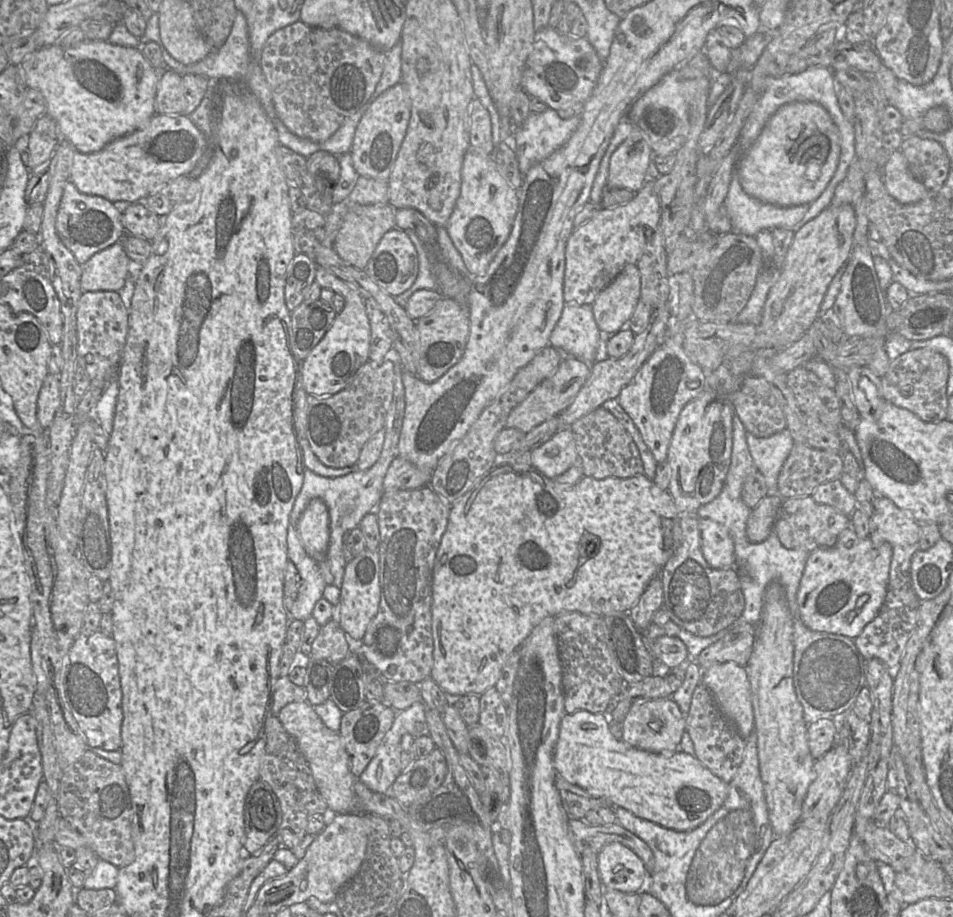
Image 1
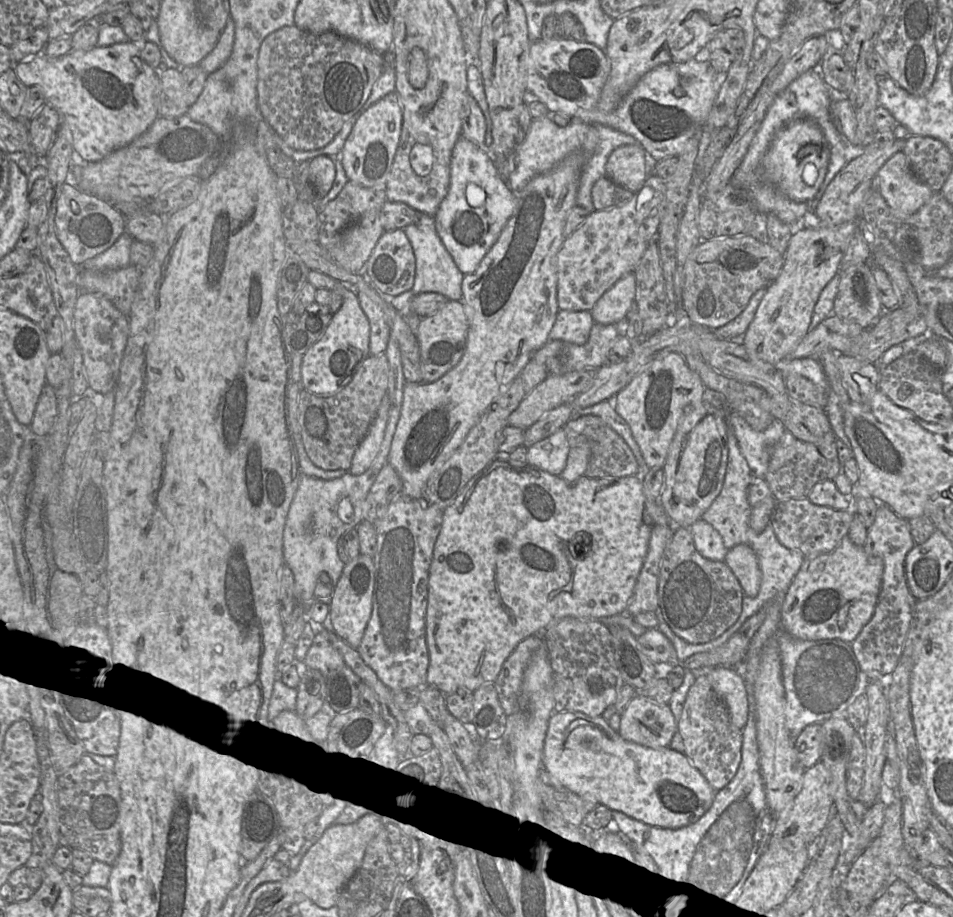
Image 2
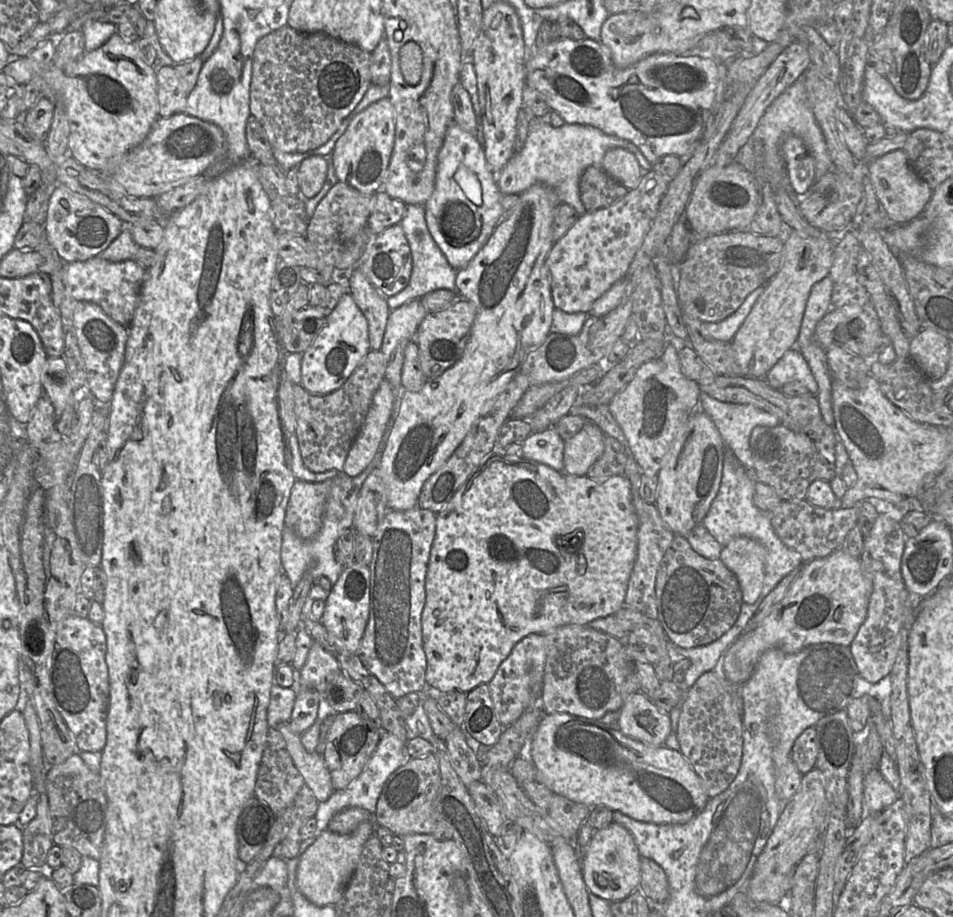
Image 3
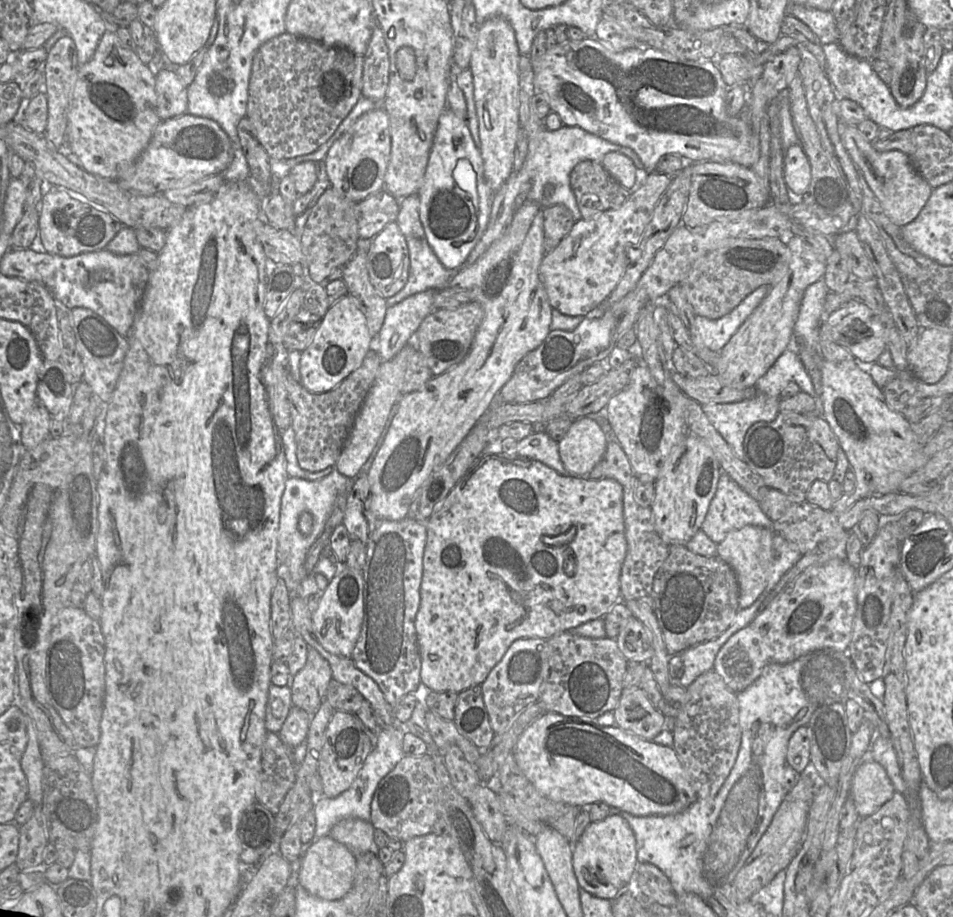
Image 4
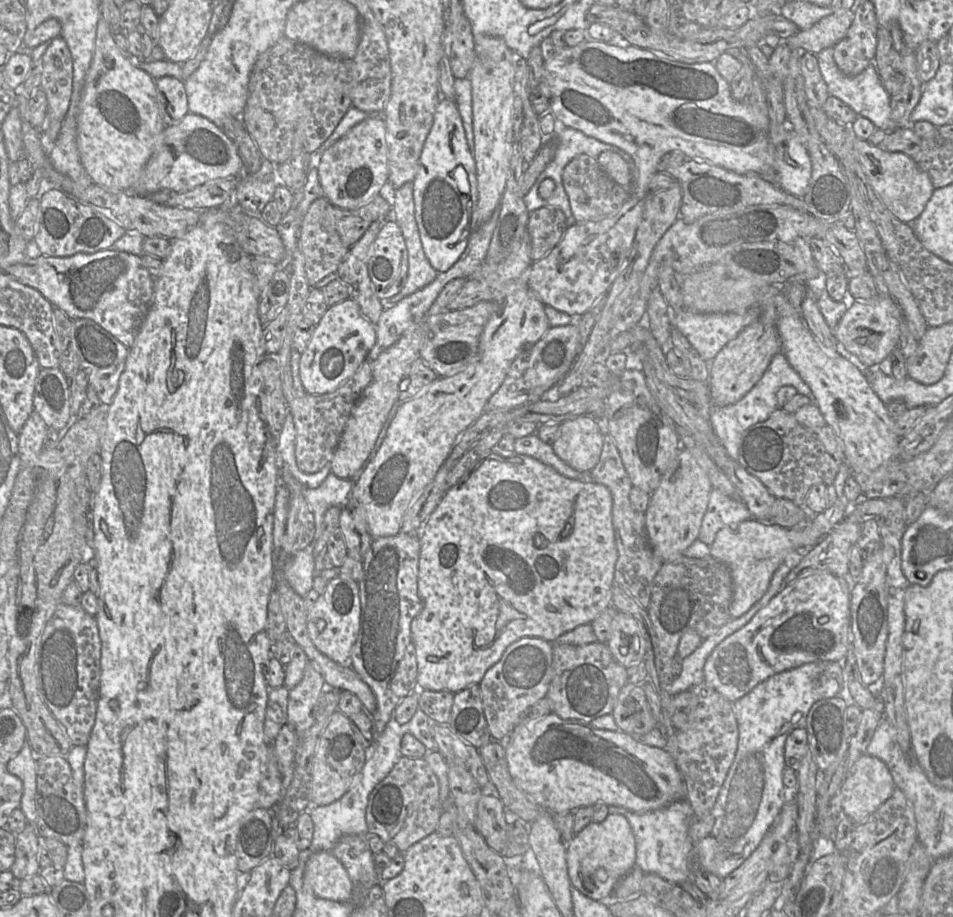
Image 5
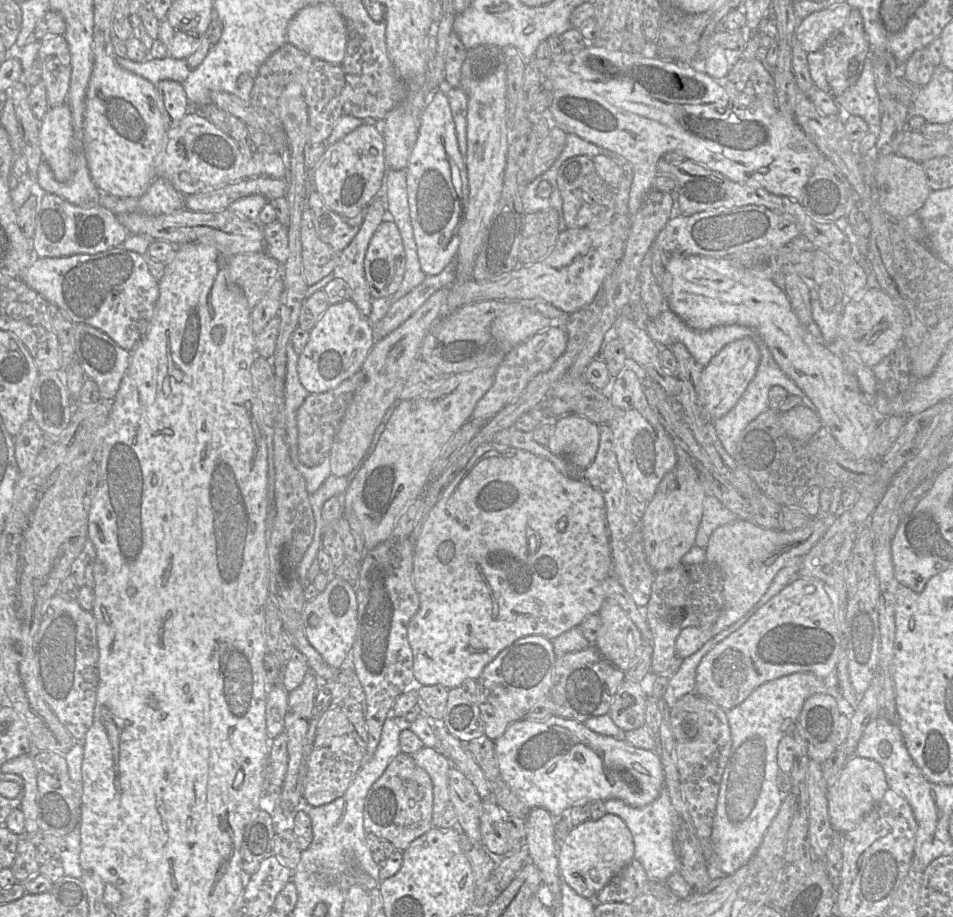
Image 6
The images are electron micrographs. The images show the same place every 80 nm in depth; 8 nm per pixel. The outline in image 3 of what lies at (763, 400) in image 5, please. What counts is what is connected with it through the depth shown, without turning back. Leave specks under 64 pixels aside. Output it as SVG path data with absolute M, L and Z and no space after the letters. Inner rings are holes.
M796 349L788 350L766 374L765 381L774 389L781 389L791 381L801 382L812 395L818 394L817 382L803 355ZM705 393L700 395L700 409L711 418L727 447L747 469L753 469L754 465L749 443L752 430L756 426L775 427L780 424L776 416L753 405L721 402Z

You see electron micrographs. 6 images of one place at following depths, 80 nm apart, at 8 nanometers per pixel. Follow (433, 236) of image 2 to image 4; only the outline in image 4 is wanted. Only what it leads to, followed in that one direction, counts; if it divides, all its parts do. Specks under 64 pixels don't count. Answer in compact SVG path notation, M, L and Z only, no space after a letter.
M417 194L406 196L399 201L399 212L395 222L398 224L399 229L404 235L408 245L410 269L408 281L404 288L394 296L386 298L388 307L395 305L405 298L420 292L430 289L441 290L443 288L449 287L449 282L453 276L453 271L450 271L443 266L427 241L419 217L419 204L420 201Z

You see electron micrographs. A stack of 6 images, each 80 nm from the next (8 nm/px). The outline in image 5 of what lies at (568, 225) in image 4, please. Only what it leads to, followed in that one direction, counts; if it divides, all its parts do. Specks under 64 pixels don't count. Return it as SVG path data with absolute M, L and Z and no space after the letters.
M542 207L529 214L527 232L533 262L548 254L567 230L566 217L557 207Z

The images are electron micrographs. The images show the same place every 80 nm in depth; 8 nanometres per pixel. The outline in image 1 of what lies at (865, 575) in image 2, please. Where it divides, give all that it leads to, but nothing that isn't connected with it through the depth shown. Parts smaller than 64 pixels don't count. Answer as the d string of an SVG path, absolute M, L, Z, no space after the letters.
M850 524L833 546L817 548L809 554L797 592L799 619L810 630L840 634L855 639L874 619L884 602L891 558L890 544L876 545L868 537L859 538Z

